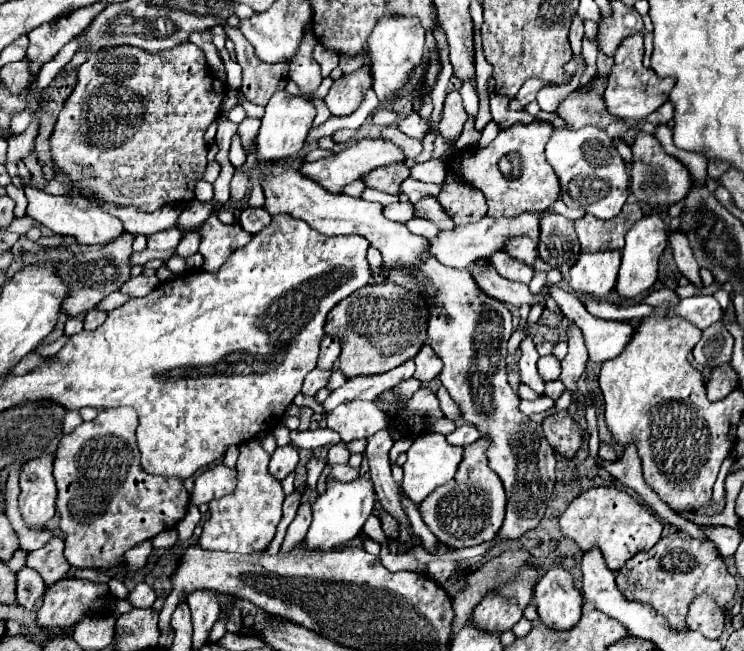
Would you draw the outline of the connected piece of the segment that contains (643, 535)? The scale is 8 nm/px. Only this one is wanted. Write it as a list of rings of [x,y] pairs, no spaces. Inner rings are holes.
[[[592,486],[574,498],[560,516],[560,530],[566,538],[574,540],[582,550],[598,546],[612,572],[620,570],[624,562],[640,550],[652,548],[660,540],[662,522],[630,494],[614,486]]]

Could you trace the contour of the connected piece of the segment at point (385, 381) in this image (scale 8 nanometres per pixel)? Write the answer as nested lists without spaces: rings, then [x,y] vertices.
[[[406,360],[404,364],[400,364],[400,368],[394,368],[392,372],[386,372],[386,374],[348,378],[344,386],[340,386],[338,390],[334,390],[326,398],[324,410],[326,412],[332,412],[338,404],[344,404],[344,402],[350,402],[356,399],[374,400],[380,392],[398,386],[406,378],[412,378],[412,374],[414,374],[414,360]]]

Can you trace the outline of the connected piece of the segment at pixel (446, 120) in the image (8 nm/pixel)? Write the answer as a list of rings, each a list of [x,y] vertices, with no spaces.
[[[456,90],[448,92],[444,102],[444,110],[442,110],[442,120],[438,124],[438,132],[448,140],[458,138],[466,118],[468,118],[468,114],[462,106],[460,94]]]

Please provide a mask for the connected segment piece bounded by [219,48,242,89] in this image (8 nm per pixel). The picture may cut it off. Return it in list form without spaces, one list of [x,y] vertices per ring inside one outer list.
[[[226,48],[219,52],[219,56],[222,58],[226,68],[228,87],[232,89],[240,88],[242,84],[242,69],[240,65],[231,60],[229,51]]]

